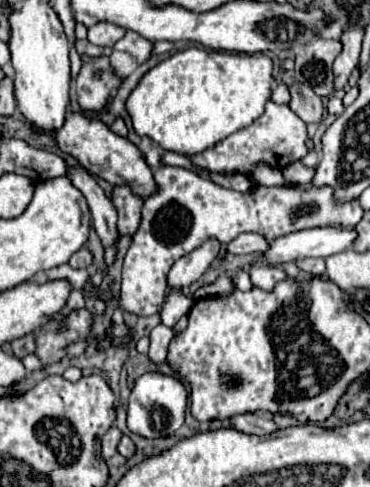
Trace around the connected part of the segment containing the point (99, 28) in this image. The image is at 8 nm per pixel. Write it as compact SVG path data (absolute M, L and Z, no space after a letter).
M98 22L94 26L88 28L88 40L96 46L114 46L122 36L124 36L124 28L112 24L112 22Z

